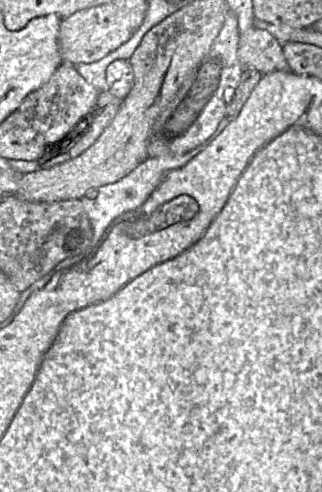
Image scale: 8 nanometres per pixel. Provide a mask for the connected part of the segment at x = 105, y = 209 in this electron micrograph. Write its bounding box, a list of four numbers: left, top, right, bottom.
[80,142,209,245]

